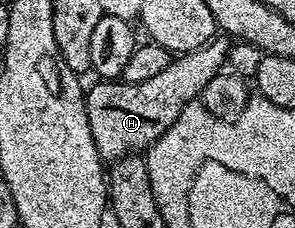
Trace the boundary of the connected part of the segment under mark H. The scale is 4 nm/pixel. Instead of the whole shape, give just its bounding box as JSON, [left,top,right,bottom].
[85,35,231,163]

